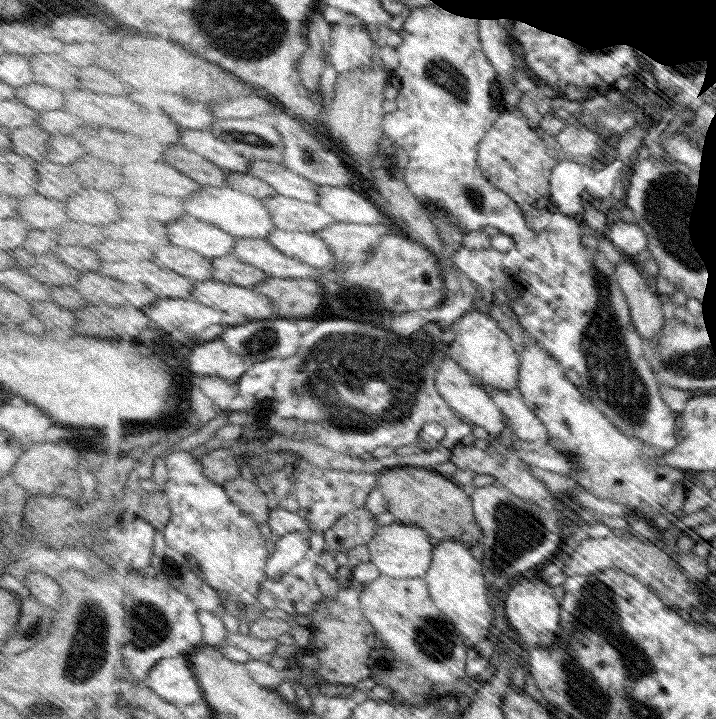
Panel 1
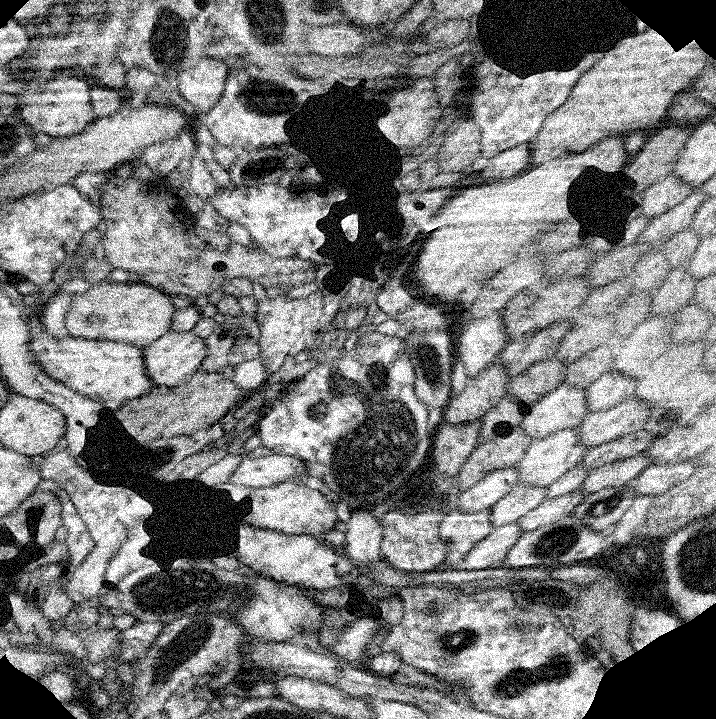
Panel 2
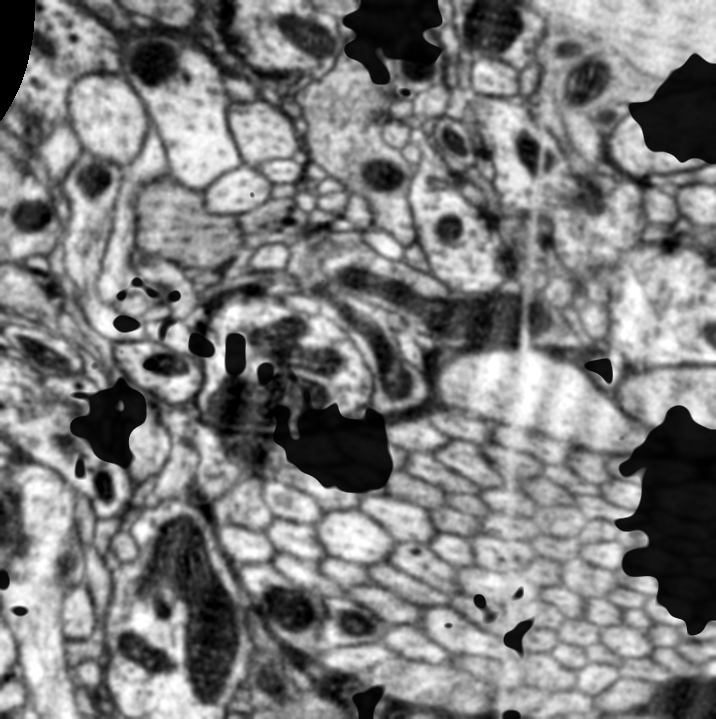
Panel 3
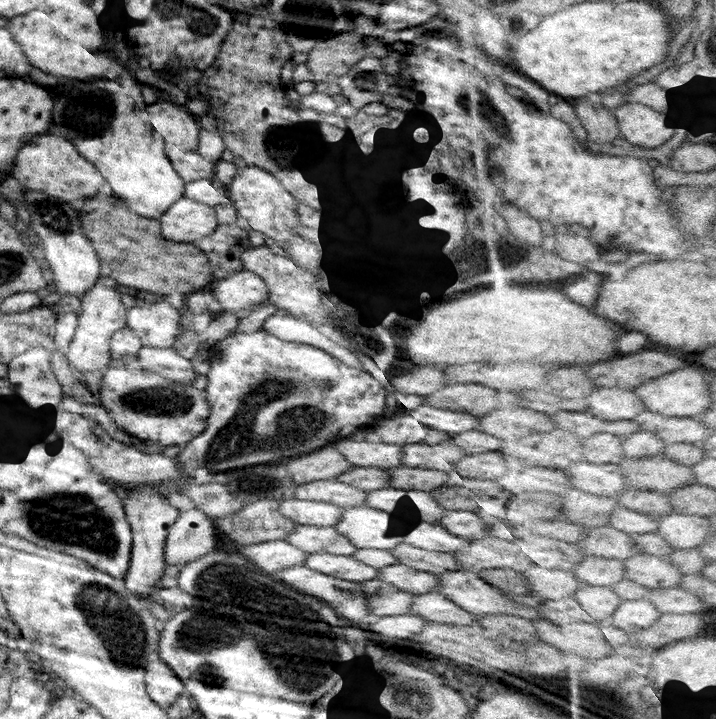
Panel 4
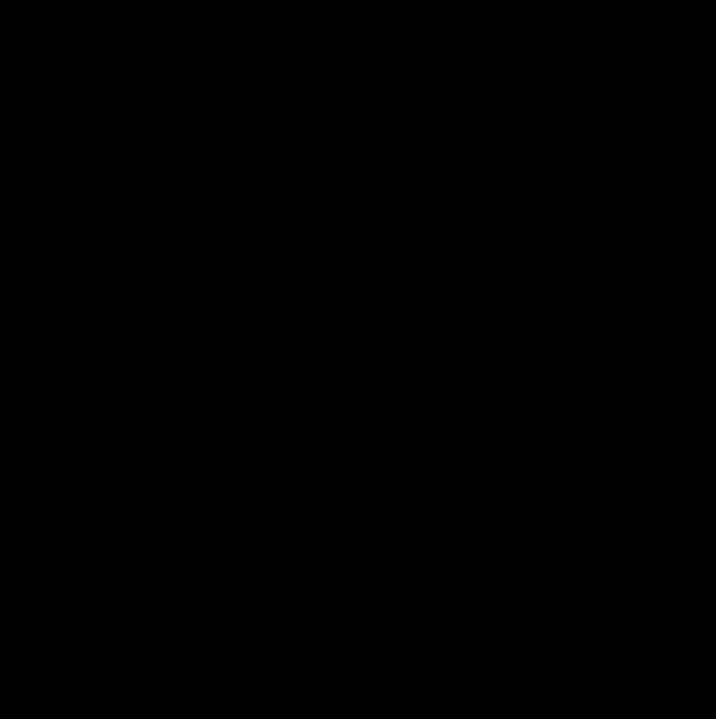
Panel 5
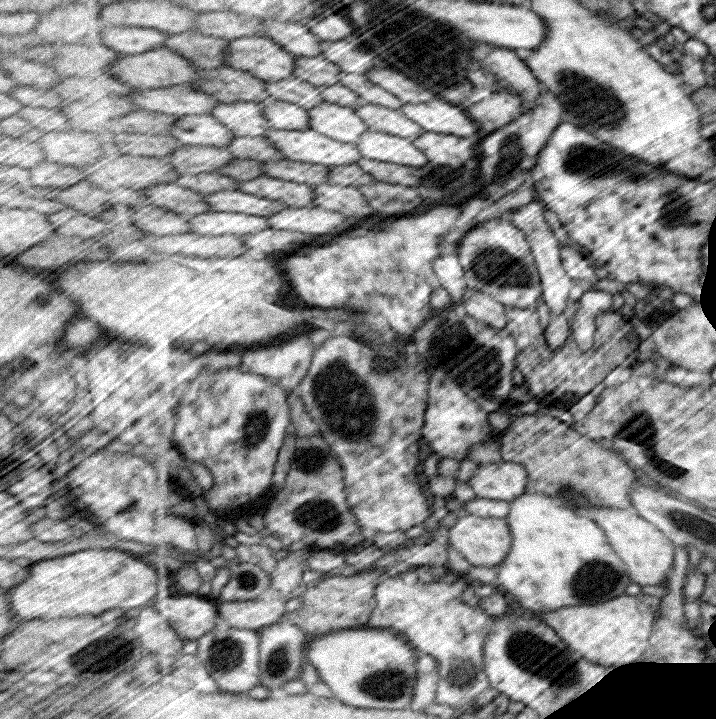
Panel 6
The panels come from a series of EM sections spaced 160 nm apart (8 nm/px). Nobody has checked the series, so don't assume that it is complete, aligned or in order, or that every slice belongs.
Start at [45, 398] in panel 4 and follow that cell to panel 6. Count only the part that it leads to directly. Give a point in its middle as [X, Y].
[585, 326]

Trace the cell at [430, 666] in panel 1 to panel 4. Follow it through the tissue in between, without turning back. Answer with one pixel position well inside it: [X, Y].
[171, 129]

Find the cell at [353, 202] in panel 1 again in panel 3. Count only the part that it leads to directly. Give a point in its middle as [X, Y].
[239, 545]

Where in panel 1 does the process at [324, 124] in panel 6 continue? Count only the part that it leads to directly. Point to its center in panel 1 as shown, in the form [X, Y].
[243, 217]

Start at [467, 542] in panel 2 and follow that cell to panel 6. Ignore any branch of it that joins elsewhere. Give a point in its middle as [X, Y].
[445, 150]

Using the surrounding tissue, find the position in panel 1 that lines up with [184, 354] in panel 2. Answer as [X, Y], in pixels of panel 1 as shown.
[404, 554]

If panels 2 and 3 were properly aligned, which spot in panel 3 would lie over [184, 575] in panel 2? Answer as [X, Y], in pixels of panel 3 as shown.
[68, 364]

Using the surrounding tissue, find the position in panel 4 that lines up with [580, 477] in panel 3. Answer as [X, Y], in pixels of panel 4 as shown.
[579, 395]

